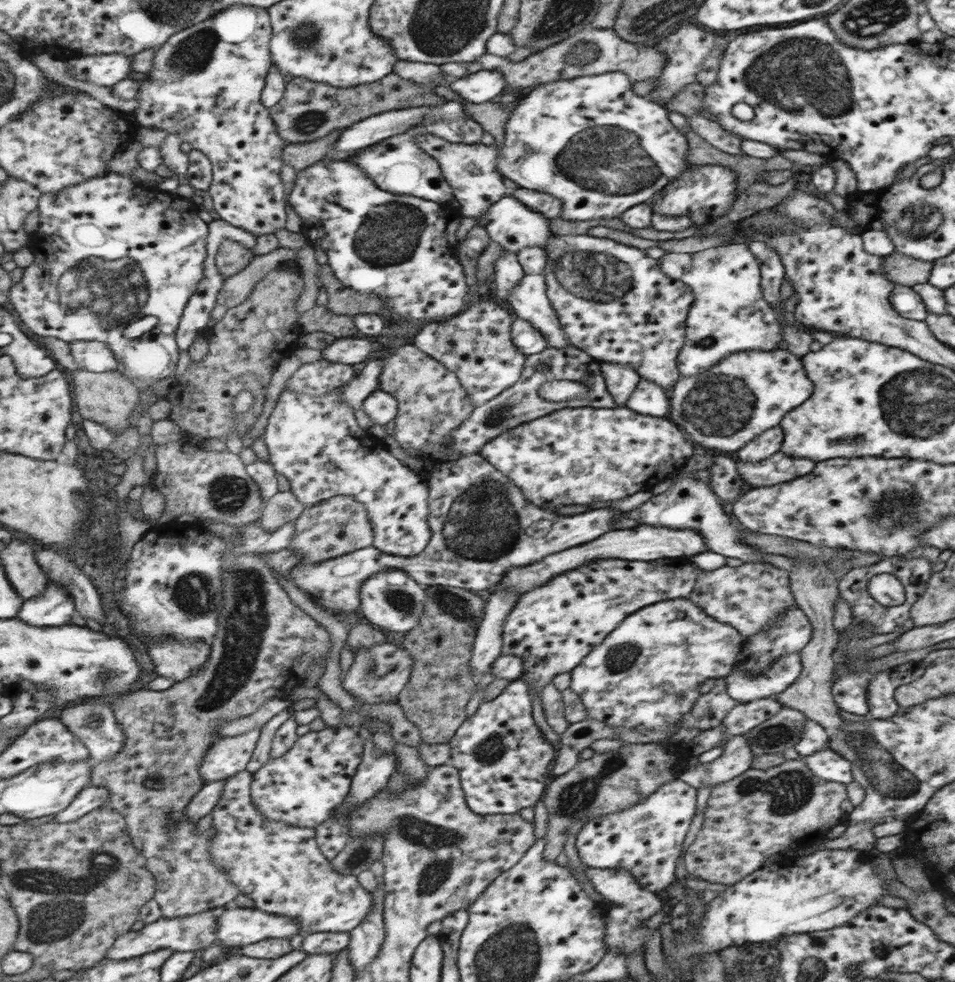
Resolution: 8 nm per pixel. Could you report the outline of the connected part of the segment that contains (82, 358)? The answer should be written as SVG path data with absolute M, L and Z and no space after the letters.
M76 340L76 342L70 342L69 344L74 360L76 360L82 368L88 371L110 372L120 370L123 374L126 371L119 368L118 355L116 355L116 351L110 349L108 342Z

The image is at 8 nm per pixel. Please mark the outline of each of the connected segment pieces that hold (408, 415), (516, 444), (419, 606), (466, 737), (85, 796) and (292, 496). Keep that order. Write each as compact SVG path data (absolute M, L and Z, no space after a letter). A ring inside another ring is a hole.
M406 344L392 349L380 345L369 360L384 363L378 376L378 388L398 399L398 414L395 418L393 437L408 452L410 458L418 460L418 452L428 444L446 443L452 430L456 430L475 409L470 403L466 389L458 381L456 373L444 364L422 352L415 344Z
M619 406L618 408L564 408L561 411L550 412L546 416L542 416L541 419L532 420L529 423L521 424L520 427L513 428L512 431L506 431L504 434L497 436L496 439L490 440L484 447L478 452L485 457L487 461L490 461L497 469L501 470L510 480L513 480L514 484L518 485L525 493L525 496L529 499L530 503L537 504L538 508L546 508L547 511L553 511L560 505L571 504L592 504L602 500L602 502L608 502L608 500L618 500L618 498L626 498L626 496L632 496L636 494L638 490L650 490L652 484L660 481L660 470L664 468L666 472L668 470L674 470L674 468L680 468L684 466L684 462L694 454L694 446L684 438L684 432L680 430L680 426L674 424L673 421L667 417L654 418L654 416L646 416L642 413L636 413L633 409L626 406Z
M389 568L376 572L360 589L360 612L366 620L390 632L408 632L416 628L424 614L426 592L424 586L414 581L404 570Z
M523 678L512 680L496 698L484 701L472 716L458 727L449 742L451 755L449 764L460 770L461 788L465 800L475 813L516 814L524 808L534 806L542 792L546 790L553 776L553 763L556 762L556 750L552 743L544 742L543 733L532 718L532 702L528 686Z
M90 785L86 787L66 810L58 813L54 818L62 823L73 823L92 811L104 807L112 797L108 788Z
M280 491L267 502L260 522L266 531L273 534L290 522L297 522L307 508L294 491Z

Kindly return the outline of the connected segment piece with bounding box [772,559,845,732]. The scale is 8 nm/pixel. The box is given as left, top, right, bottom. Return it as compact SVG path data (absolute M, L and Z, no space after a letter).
M799 559L793 560L795 570L788 574L789 585L792 587L792 596L796 598L798 608L806 613L806 616L812 621L813 638L810 643L801 651L801 661L804 662L804 670L801 676L786 688L784 692L772 696L772 699L780 701L784 706L796 709L805 713L809 720L813 720L822 725L825 729L842 730L844 718L840 715L840 708L834 702L832 696L832 674L838 667L834 663L834 653L839 642L838 635L832 620L834 618L834 605L839 596L839 583L834 581L831 574L823 566L808 564L808 562Z

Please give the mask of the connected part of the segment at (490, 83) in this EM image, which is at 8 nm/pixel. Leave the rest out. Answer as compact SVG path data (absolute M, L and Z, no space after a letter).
M480 70L448 84L450 90L458 94L465 102L485 104L496 100L505 91L505 78L495 71Z

